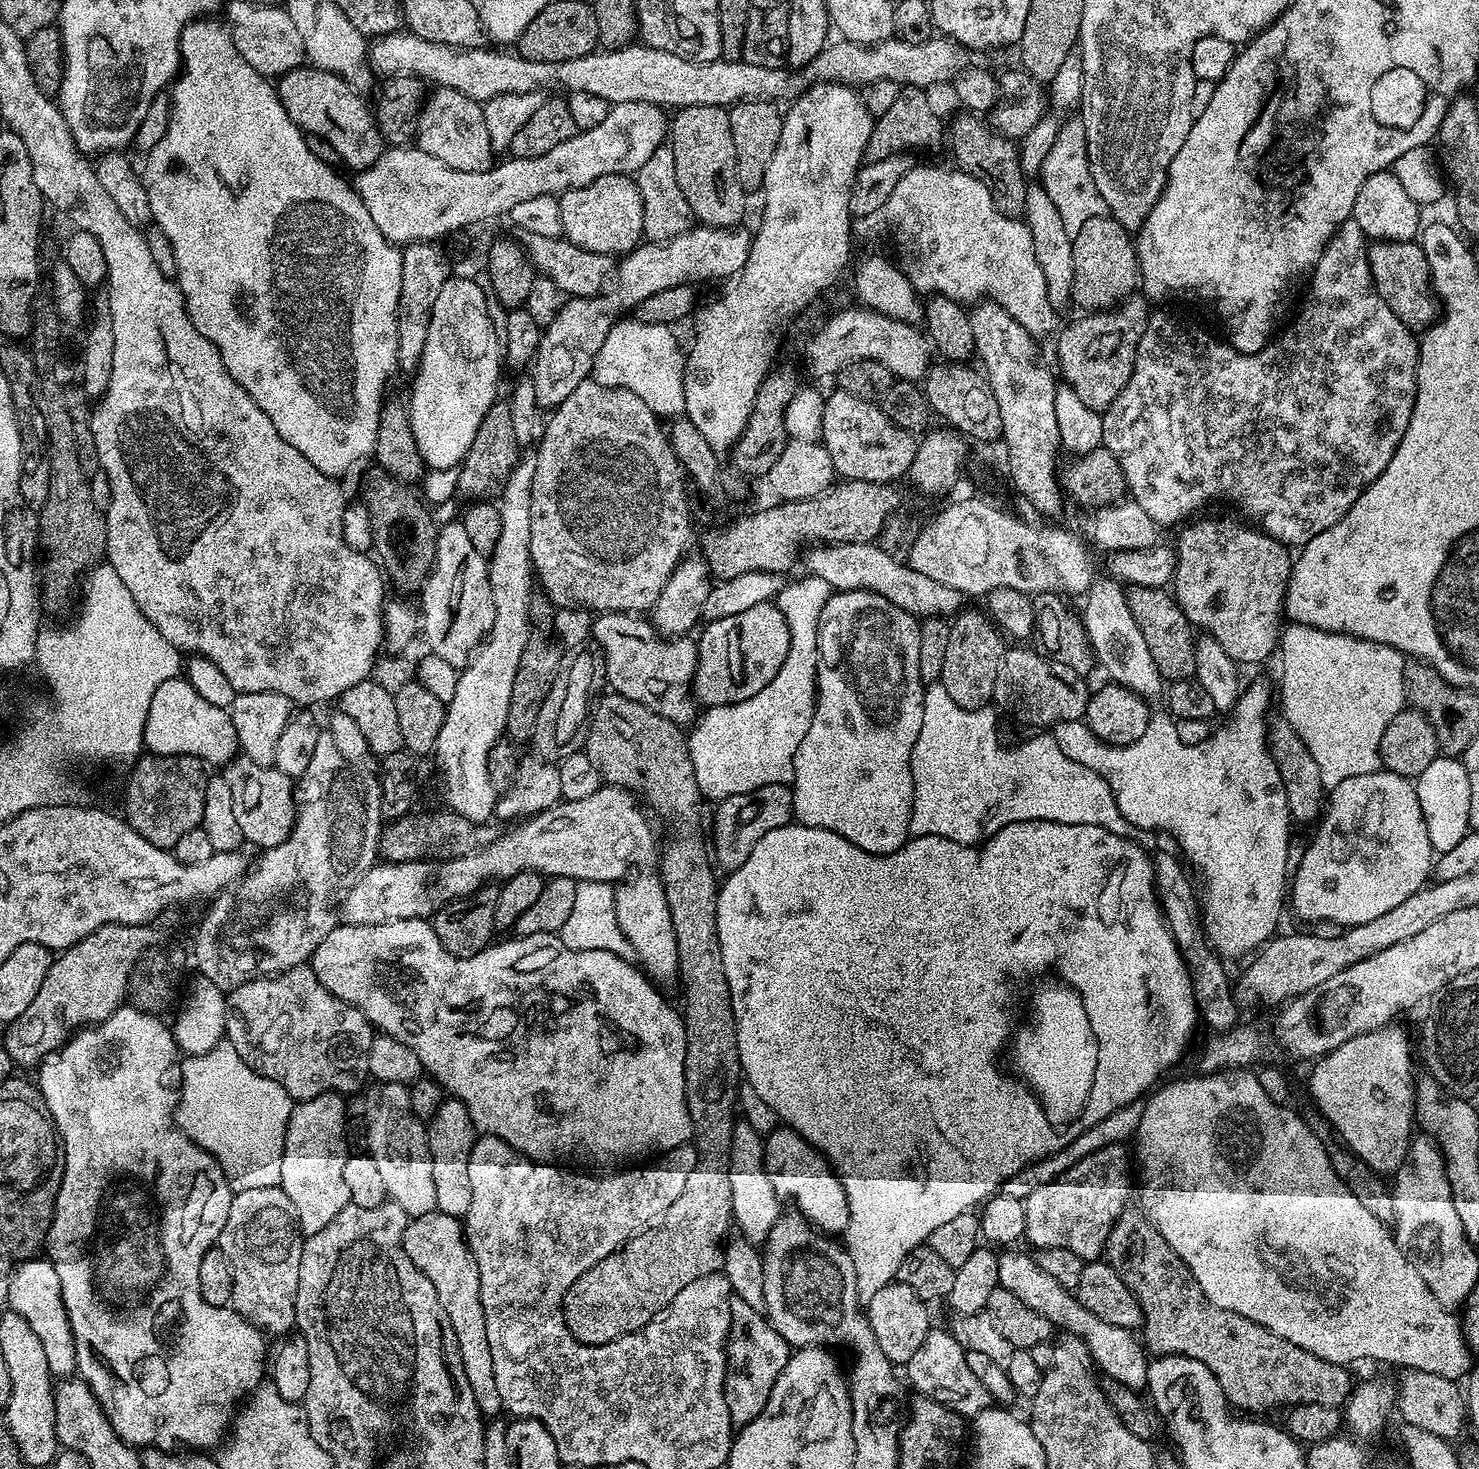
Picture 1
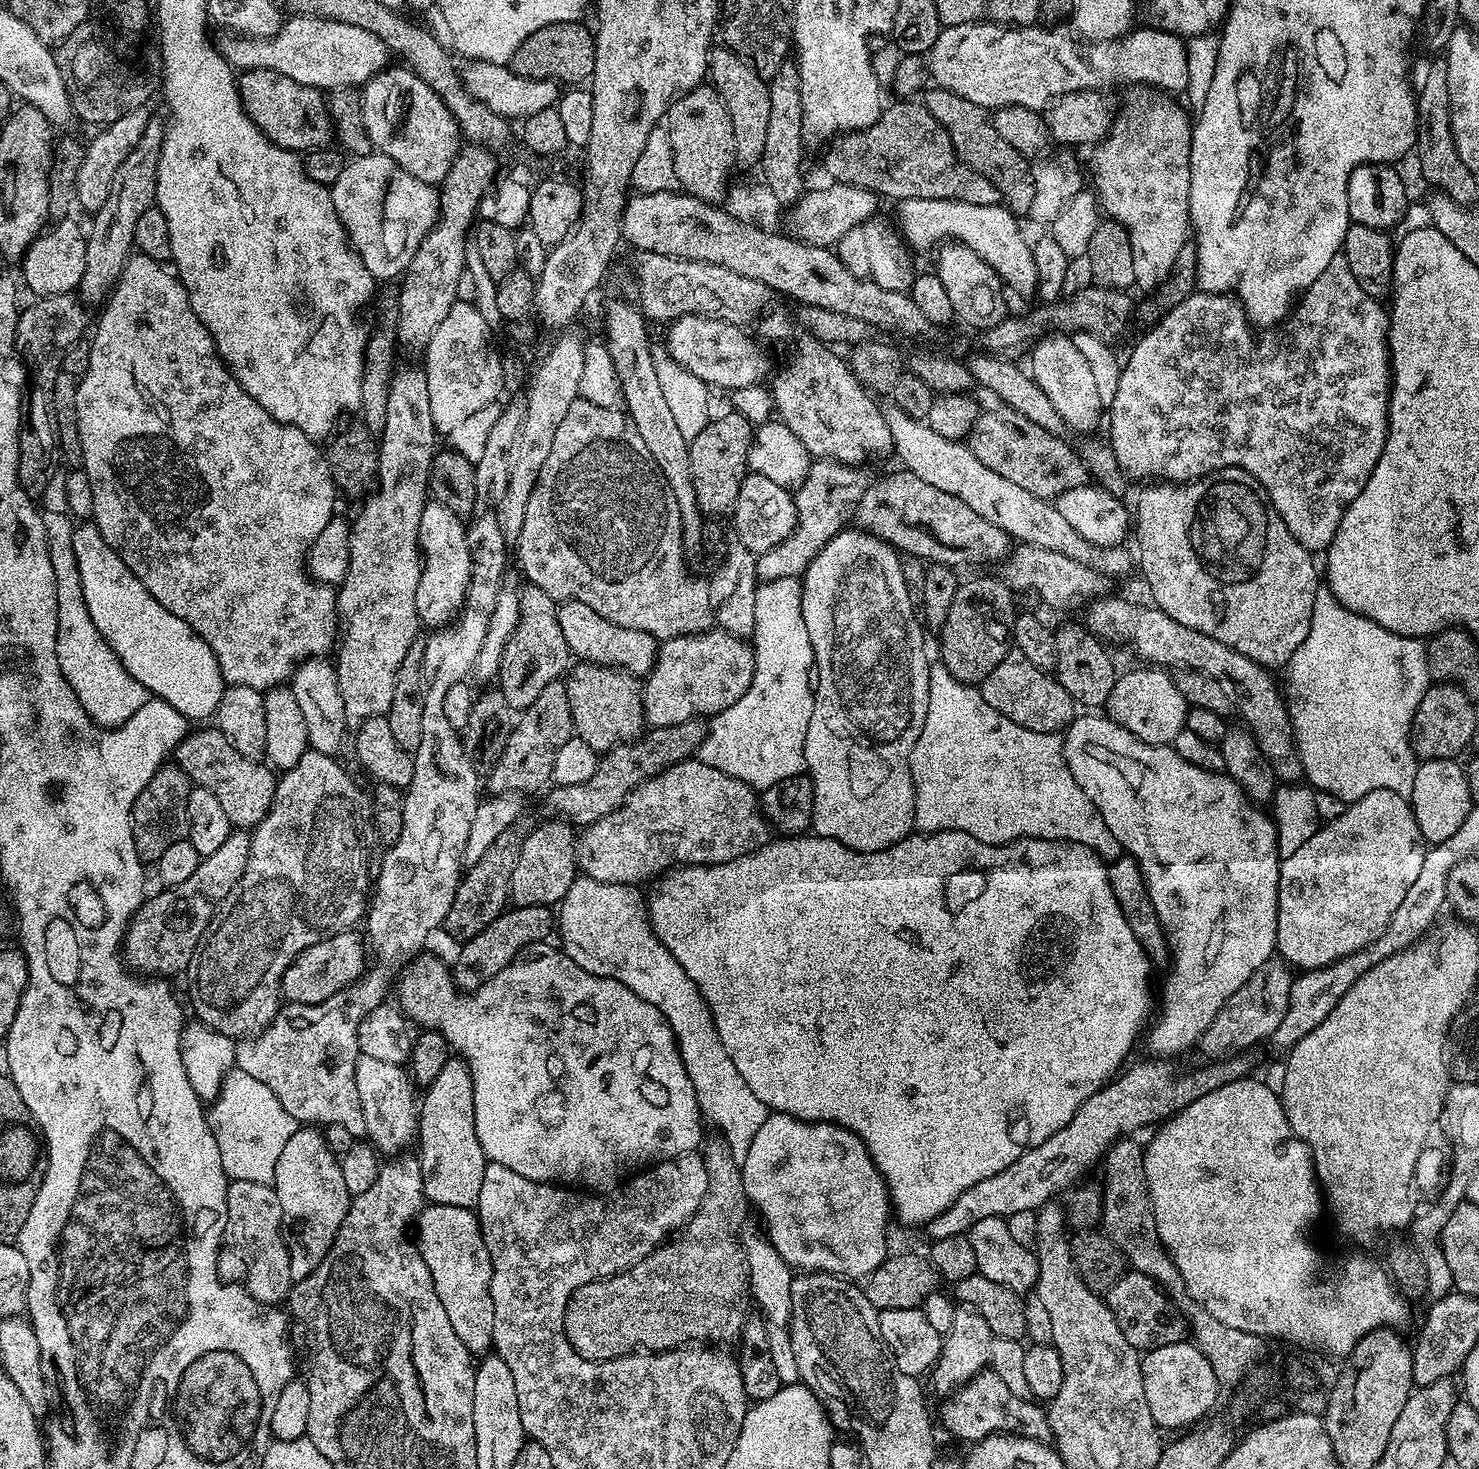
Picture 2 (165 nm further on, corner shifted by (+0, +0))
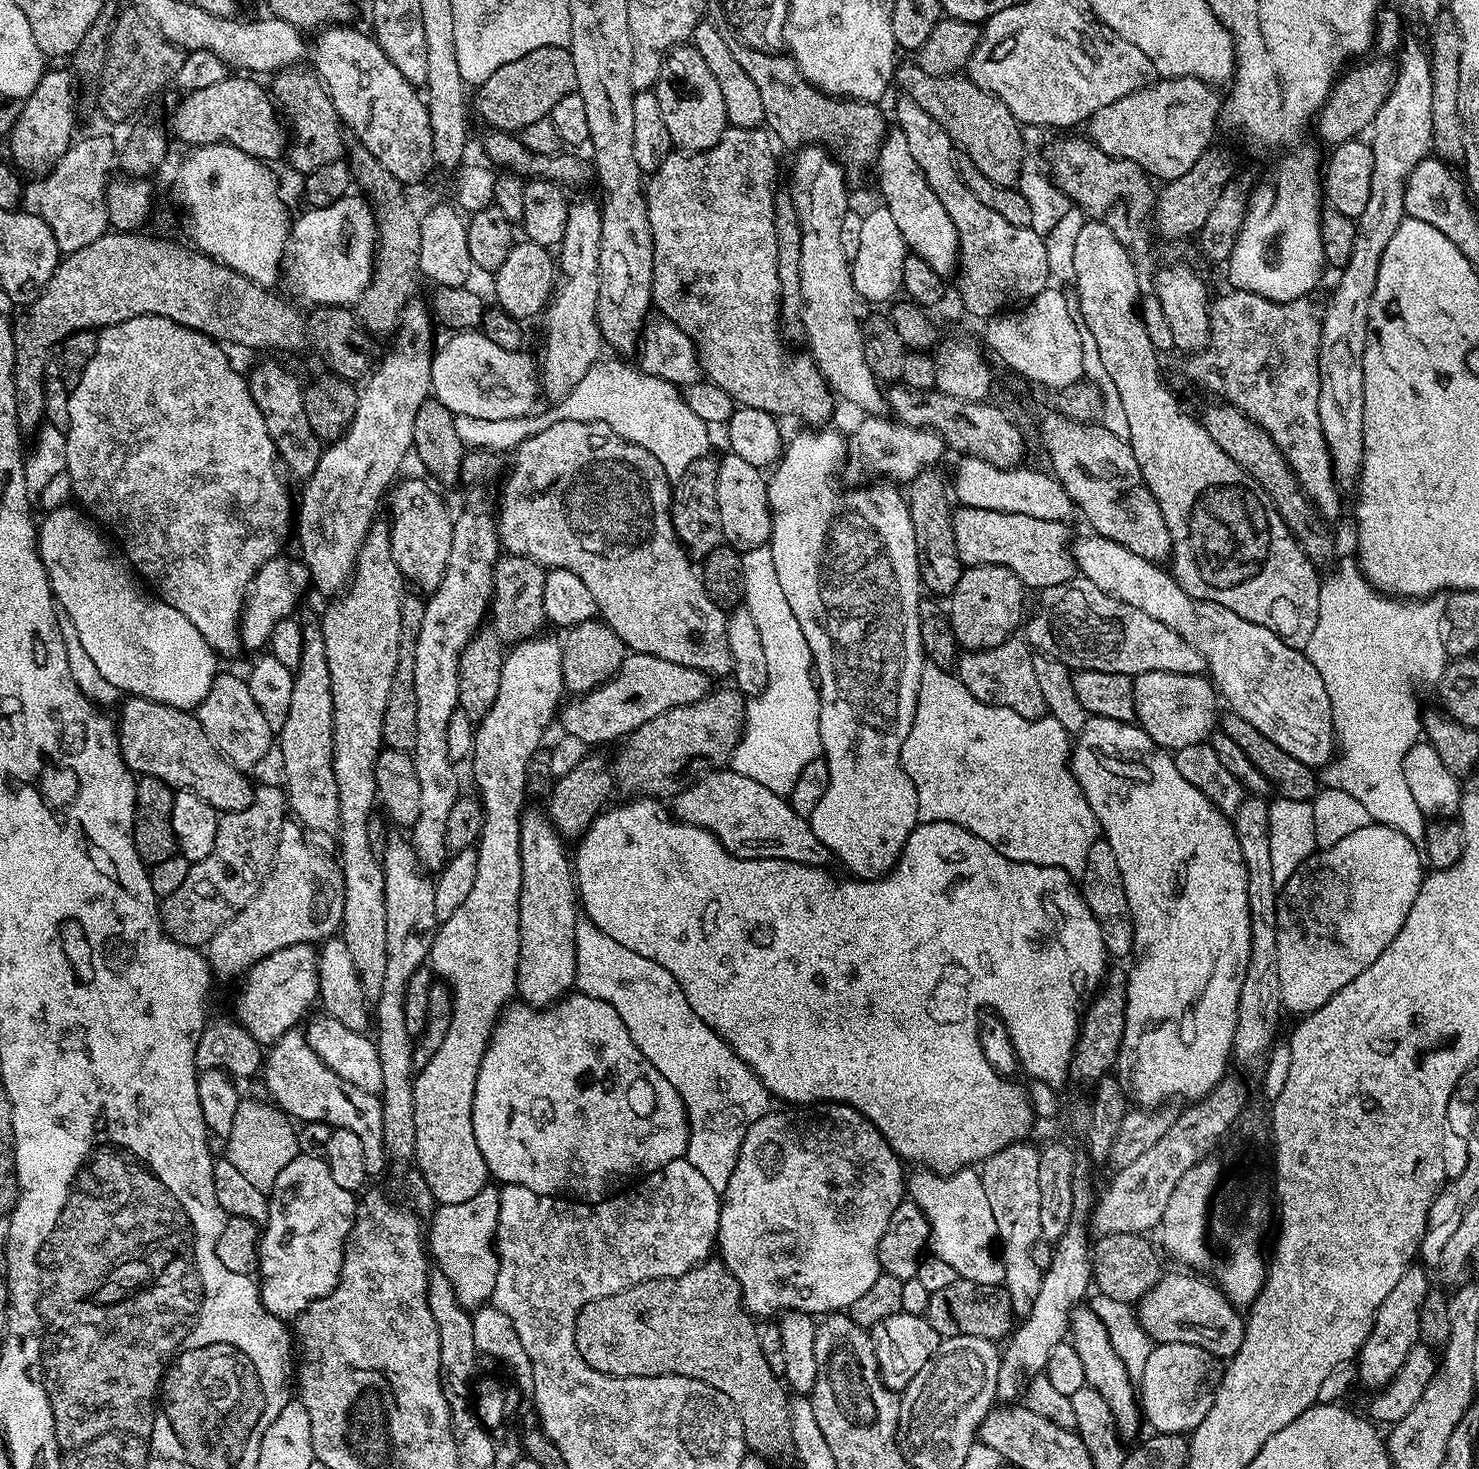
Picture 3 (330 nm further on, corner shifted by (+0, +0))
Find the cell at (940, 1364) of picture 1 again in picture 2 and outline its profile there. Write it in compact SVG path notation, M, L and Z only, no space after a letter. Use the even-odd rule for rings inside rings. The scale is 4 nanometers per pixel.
M991 1370L979 1372L945 1400L948 1401L940 1408L940 1420L945 1430L960 1440L975 1442L993 1434L1011 1434L1044 1442L1052 1435L1047 1411L1035 1399L1018 1398Z

